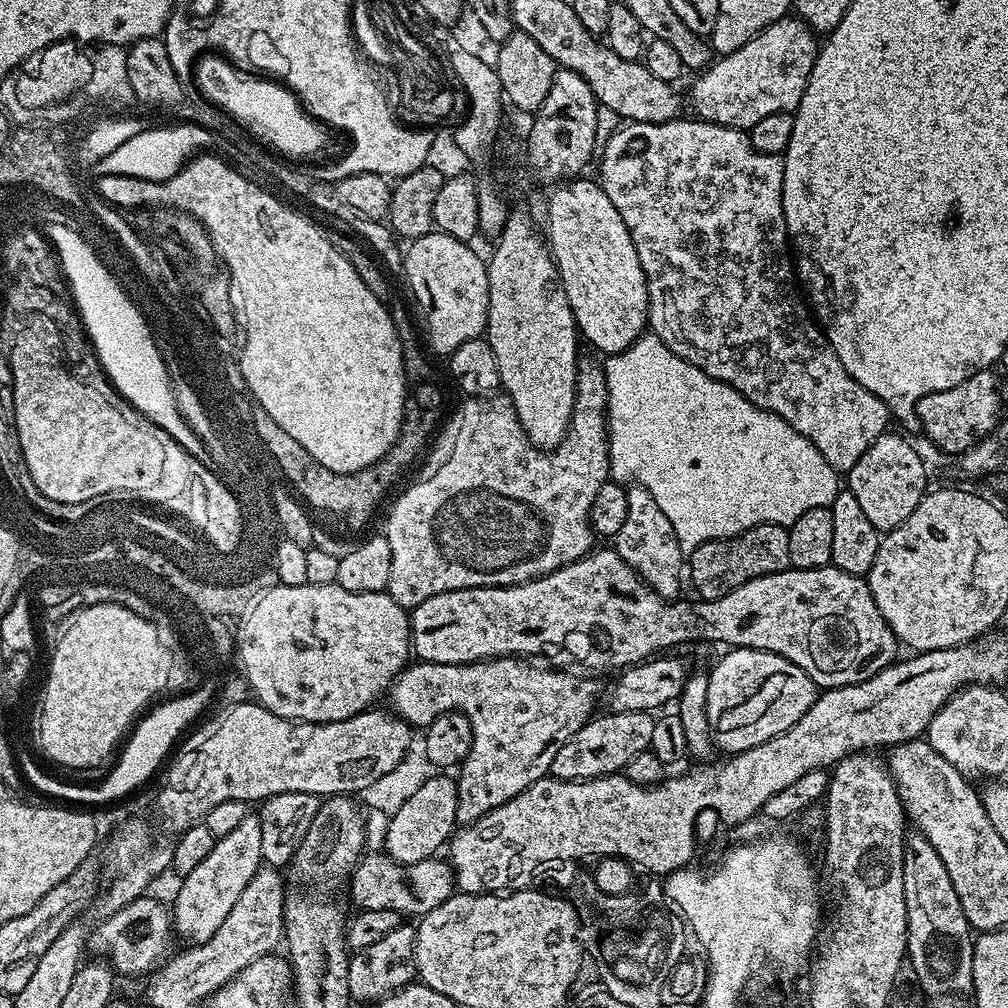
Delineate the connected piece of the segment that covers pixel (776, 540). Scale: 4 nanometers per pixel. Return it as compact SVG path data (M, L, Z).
M759 524L729 540L702 542L686 560L686 576L692 579L700 600L722 598L742 582L762 578L766 574L785 572L790 567L790 538L783 524Z

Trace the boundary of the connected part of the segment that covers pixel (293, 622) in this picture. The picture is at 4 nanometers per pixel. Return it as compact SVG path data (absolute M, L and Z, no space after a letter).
M277 583L275 588L259 593L254 610L246 614L235 625L235 651L240 656L242 675L248 679L252 688L253 697L274 714L285 716L288 720L305 720L311 724L325 724L326 722L342 722L346 718L354 718L359 712L369 711L372 704L380 695L391 689L396 676L407 668L410 663L412 651L412 625L409 613L387 591L382 592L351 592L341 584L303 584L302 586L286 586Z

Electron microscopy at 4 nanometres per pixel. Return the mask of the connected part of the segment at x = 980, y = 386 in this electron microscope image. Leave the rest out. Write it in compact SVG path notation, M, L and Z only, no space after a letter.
M992 370L979 372L966 378L966 382L958 382L958 386L950 386L950 390L926 394L926 398L917 402L914 409L915 419L920 419L920 424L934 447L949 454L965 452L984 436L991 436L996 431L1002 419L1002 380L994 373Z

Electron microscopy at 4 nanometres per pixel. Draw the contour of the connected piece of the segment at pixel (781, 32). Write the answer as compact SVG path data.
M789 14L783 16L778 22L774 22L770 26L766 26L766 30L762 30L754 38L750 38L750 42L746 42L746 46L742 46L742 50L734 50L730 54L720 56L713 59L712 63L707 68L699 73L700 76L692 84L692 106L696 110L695 115L701 120L708 121L709 124L721 124L727 128L738 128L747 130L754 126L754 122L759 122L760 119L766 118L770 114L778 114L779 112L795 113L796 107L802 102L802 94L808 85L810 78L810 70L814 70L814 62L816 61L816 53L818 51L818 36L813 32L802 20L795 15Z

